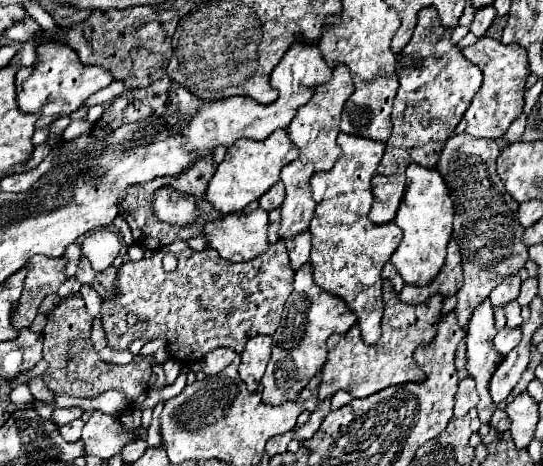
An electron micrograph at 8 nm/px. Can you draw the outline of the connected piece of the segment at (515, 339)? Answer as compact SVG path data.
M503 328L501 332L497 332L495 340L493 340L493 346L499 354L507 356L517 344L521 342L521 328L517 330L511 330L511 328Z

